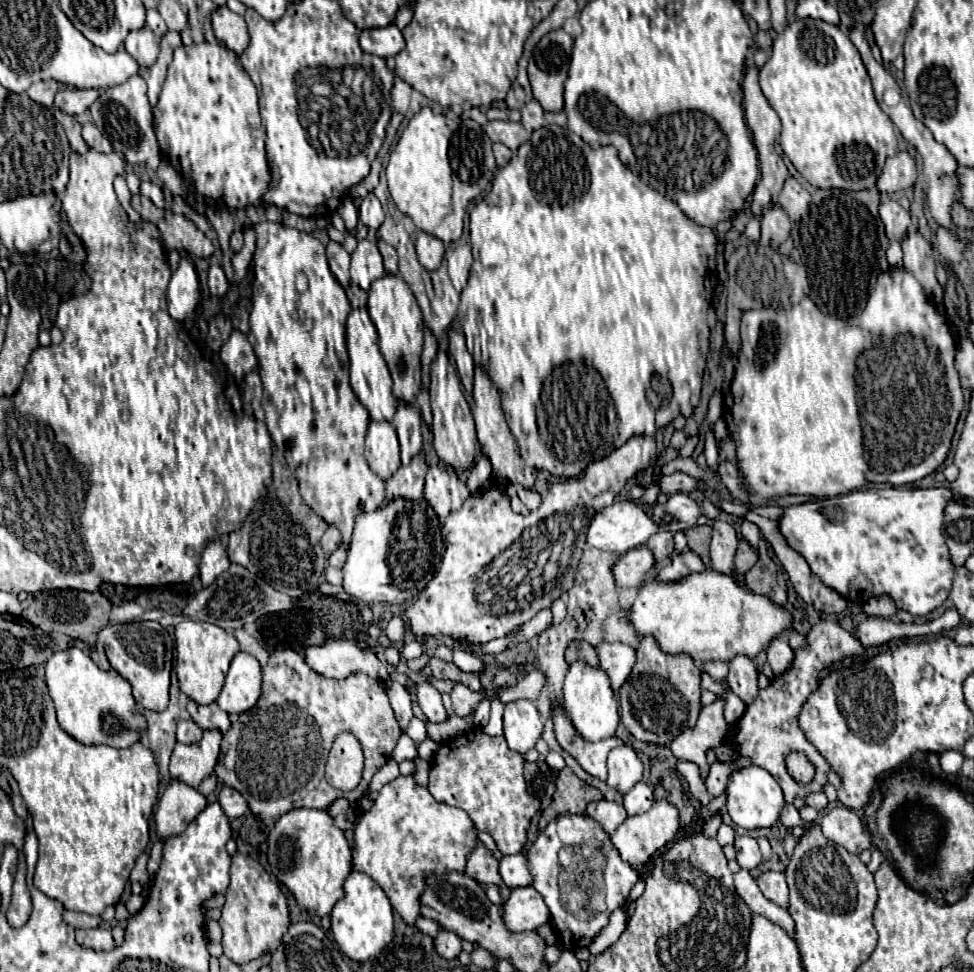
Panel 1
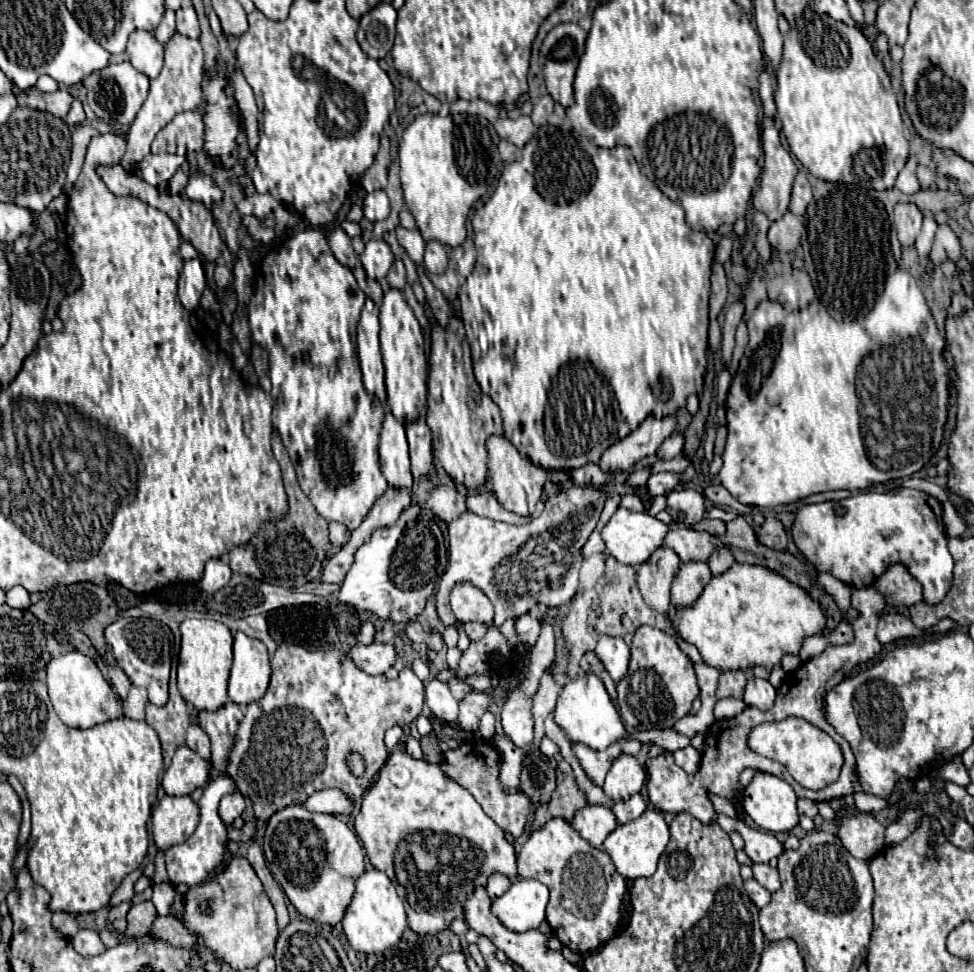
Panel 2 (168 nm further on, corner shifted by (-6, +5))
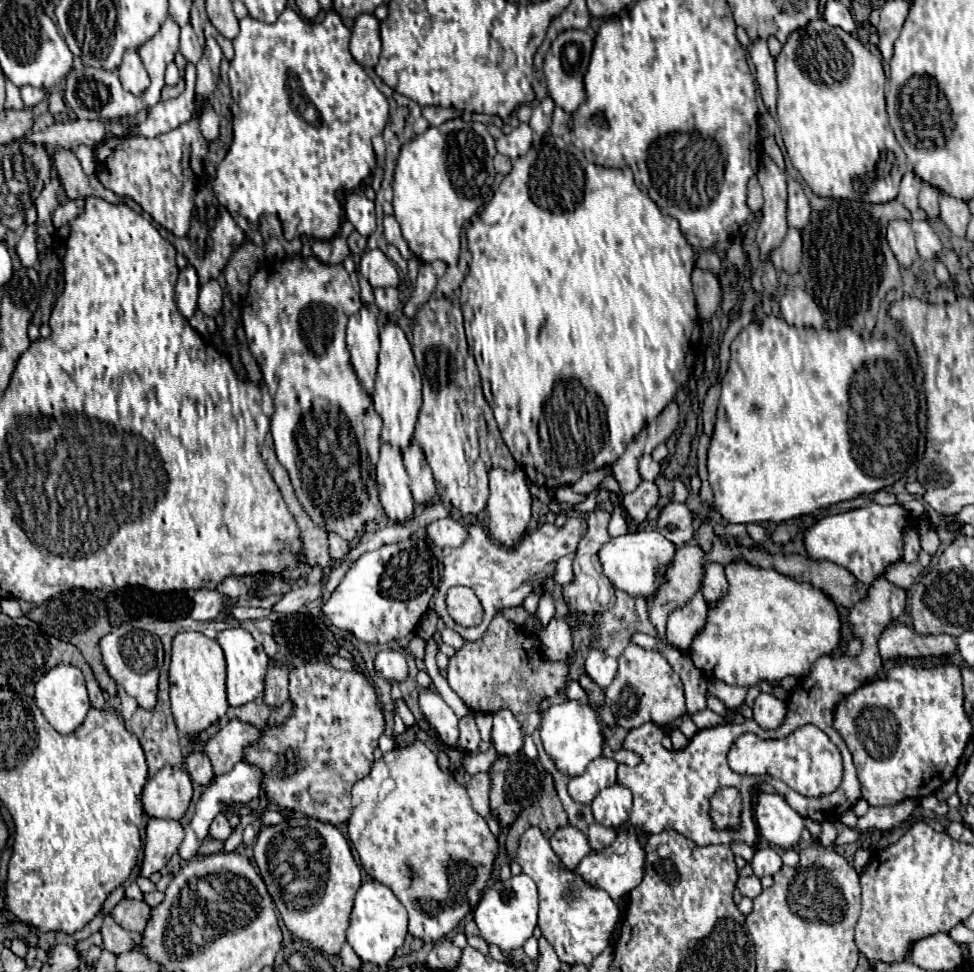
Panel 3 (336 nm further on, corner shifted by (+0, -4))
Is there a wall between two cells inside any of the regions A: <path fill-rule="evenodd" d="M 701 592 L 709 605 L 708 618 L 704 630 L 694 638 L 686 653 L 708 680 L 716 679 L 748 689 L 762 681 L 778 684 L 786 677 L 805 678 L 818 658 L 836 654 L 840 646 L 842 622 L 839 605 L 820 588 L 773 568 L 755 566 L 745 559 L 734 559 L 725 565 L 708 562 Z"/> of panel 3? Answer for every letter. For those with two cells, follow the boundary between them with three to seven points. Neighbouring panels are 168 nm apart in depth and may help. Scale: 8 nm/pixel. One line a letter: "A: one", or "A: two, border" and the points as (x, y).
A: two, border (725, 565), (724, 573), (728, 584), (727, 592), (715, 603), (709, 605)

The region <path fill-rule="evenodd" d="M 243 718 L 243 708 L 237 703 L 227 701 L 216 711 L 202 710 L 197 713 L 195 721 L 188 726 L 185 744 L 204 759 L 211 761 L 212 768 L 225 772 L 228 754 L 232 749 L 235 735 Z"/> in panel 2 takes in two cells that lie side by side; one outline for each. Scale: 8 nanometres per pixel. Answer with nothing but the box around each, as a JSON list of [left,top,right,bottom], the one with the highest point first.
[[196,701,243,772],[185,720,211,760]]

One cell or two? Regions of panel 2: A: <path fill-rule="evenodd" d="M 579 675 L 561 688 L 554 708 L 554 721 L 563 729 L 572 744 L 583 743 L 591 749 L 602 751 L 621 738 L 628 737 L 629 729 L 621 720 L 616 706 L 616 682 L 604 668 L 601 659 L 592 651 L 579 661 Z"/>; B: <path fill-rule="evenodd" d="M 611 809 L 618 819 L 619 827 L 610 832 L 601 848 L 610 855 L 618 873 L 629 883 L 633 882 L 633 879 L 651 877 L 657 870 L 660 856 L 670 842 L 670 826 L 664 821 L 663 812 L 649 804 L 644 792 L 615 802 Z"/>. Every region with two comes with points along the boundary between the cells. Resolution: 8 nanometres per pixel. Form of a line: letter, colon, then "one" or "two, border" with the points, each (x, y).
A: two, border (580, 671), (592, 672), (605, 686), (607, 694), (615, 701)
B: two, border (650, 805), (633, 820), (619, 824)

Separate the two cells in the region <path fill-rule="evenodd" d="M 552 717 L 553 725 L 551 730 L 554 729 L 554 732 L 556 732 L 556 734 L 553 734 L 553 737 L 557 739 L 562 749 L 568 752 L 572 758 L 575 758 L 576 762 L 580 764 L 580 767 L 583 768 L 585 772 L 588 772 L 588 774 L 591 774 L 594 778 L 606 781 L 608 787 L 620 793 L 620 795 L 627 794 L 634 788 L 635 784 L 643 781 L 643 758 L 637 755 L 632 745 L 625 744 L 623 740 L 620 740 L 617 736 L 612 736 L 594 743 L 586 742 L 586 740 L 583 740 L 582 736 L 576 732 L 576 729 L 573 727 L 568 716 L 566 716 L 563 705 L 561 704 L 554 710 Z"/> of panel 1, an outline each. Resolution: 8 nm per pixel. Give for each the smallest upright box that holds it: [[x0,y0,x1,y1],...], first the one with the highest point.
[[551,704,625,781],[606,744,643,795]]

